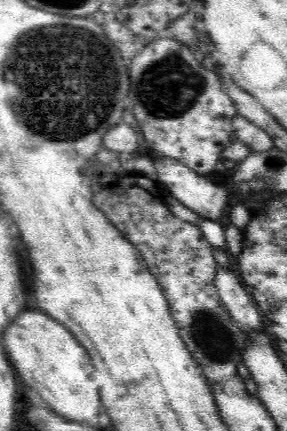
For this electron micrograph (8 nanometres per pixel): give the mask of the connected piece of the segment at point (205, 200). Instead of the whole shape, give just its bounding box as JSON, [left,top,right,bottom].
[153,156,228,220]

